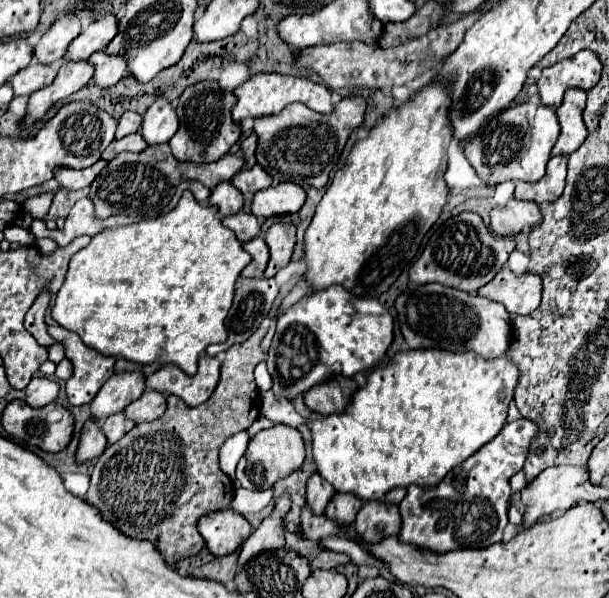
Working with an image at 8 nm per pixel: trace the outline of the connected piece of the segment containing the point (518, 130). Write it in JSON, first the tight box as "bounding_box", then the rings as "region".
{"bounding_box":[464,103,560,185],"region":[[[522,103],[516,105],[516,109],[508,109],[506,113],[490,119],[490,123],[478,133],[478,137],[466,143],[464,153],[486,185],[496,185],[508,179],[534,183],[540,181],[540,177],[546,173],[546,163],[558,135],[560,123],[552,107]]]}

